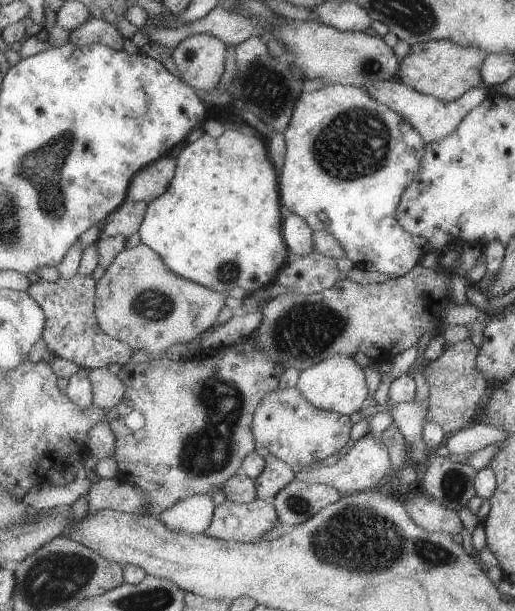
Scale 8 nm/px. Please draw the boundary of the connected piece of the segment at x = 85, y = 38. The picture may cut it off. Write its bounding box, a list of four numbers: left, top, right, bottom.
[69,17,126,52]

